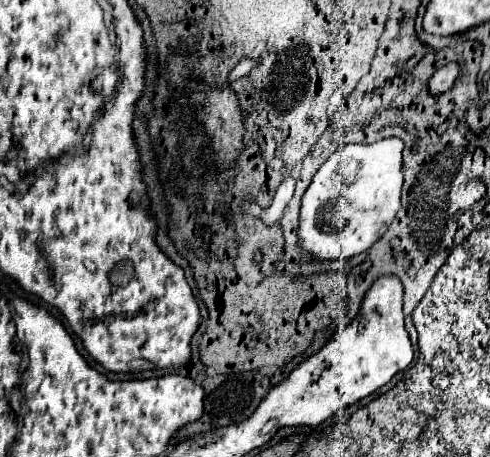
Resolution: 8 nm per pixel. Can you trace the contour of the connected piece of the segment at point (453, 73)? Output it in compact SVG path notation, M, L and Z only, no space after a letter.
M447 63L445 67L441 67L441 69L437 69L437 71L433 73L433 77L429 79L427 91L429 91L431 95L449 91L449 87L453 87L457 75L459 75L459 65L457 65L457 63Z

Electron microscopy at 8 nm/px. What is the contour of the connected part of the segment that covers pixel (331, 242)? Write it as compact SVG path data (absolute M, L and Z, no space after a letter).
M389 137L371 145L345 145L315 173L301 201L299 249L303 261L349 259L367 251L401 209L403 141Z

